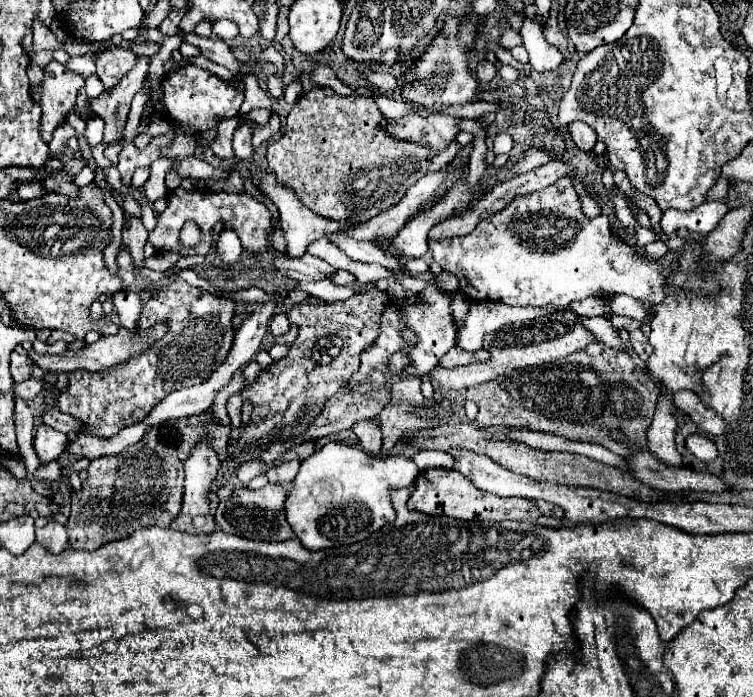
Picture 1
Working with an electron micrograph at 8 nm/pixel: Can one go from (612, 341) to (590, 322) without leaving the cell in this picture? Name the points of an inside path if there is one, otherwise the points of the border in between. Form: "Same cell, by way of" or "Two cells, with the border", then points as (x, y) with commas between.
Same cell, by way of (603, 330)

